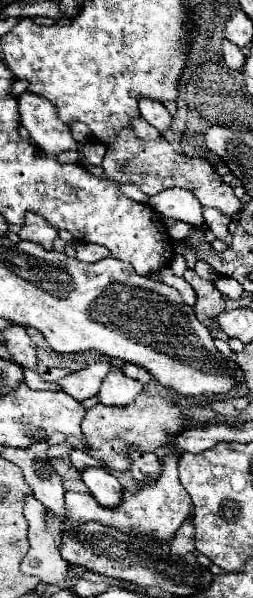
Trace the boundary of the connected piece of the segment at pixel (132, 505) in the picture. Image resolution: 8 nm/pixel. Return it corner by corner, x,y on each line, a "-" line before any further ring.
171,450
163,464
161,464
161,474
157,478
147,478
143,482
143,488
135,494
129,494
129,492
123,492
123,504
115,510
107,510
103,508
90,493
77,493
66,491
65,504
67,508
67,514
65,515
69,519
78,519
78,524
95,520
101,522
103,526
111,526
111,528
117,528
119,532
125,532
129,536
137,536
137,538
143,538
147,536
149,540
153,542
171,542
175,538
175,532
181,528
181,524
185,520
189,520
195,512
195,506
193,506
193,500
191,496
187,494
187,490
181,486
179,482
179,476
177,476
177,460
179,460
179,452

